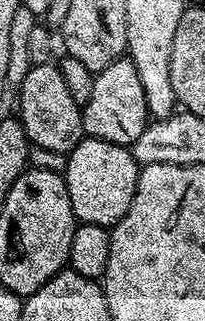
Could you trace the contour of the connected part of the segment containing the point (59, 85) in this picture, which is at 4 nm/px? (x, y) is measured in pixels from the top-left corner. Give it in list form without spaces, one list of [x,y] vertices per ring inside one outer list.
[[[57,64],[31,65],[28,75],[24,75],[22,84],[17,86],[16,93],[16,113],[35,150],[68,155],[82,142],[82,106],[76,103],[76,99],[72,99],[68,86],[64,83],[62,70]]]

